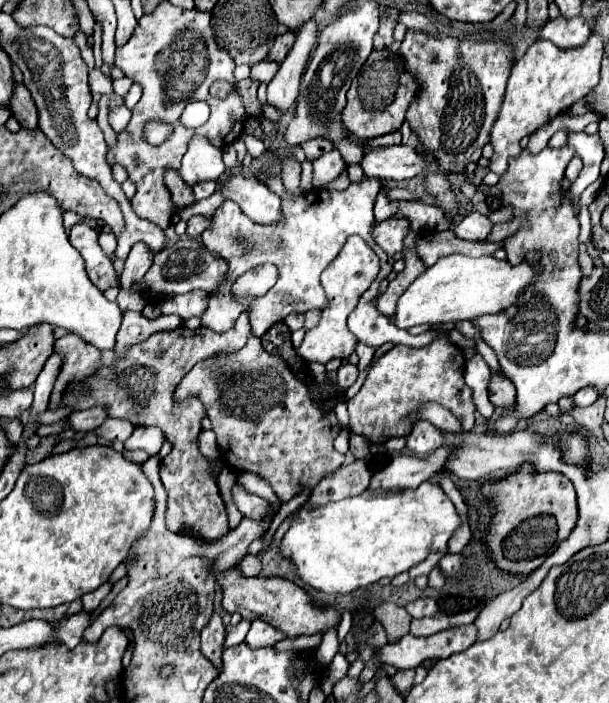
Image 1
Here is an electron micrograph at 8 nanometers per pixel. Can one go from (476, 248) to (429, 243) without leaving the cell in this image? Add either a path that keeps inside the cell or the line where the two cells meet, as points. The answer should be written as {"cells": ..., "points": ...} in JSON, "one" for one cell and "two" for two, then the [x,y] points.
{"cells":"one","points":[[453,246]]}

